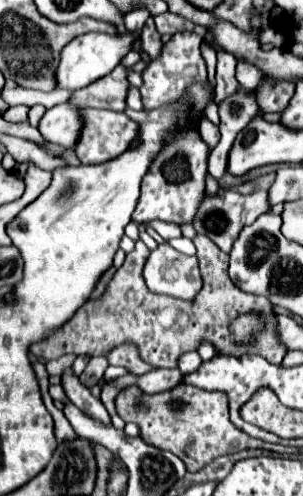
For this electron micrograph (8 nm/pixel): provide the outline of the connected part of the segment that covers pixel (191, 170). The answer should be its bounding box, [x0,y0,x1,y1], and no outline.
[133,130,211,226]

